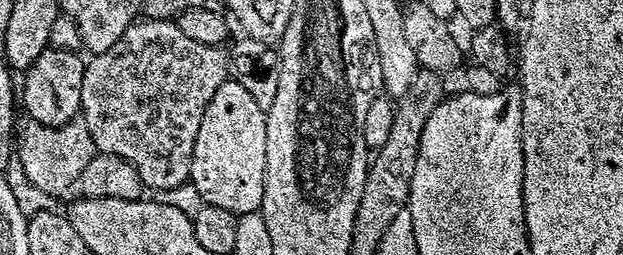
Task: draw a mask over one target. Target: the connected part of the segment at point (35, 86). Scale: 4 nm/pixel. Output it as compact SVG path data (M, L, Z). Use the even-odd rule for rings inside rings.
M52 47L43 51L35 63L24 70L25 86L20 86L19 101L25 104L25 113L30 122L47 127L61 128L68 125L81 112L81 96L83 95L83 75L86 58L77 51L63 51Z

